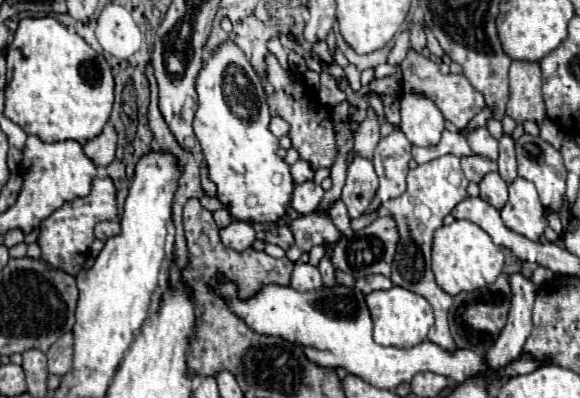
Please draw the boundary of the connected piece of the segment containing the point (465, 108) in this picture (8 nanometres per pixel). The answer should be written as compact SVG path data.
M412 48L408 50L408 54L406 54L406 58L402 60L400 66L402 66L402 72L404 72L402 88L404 88L406 92L414 90L414 92L422 92L422 94L430 96L430 98L436 102L436 106L440 108L440 112L444 114L444 118L450 120L458 130L466 128L466 124L468 124L478 112L482 112L482 108L486 106L484 96L468 82L468 78L466 78L464 74L458 74L458 76L446 74L446 76L442 76L436 62L424 58L420 52L414 52Z

